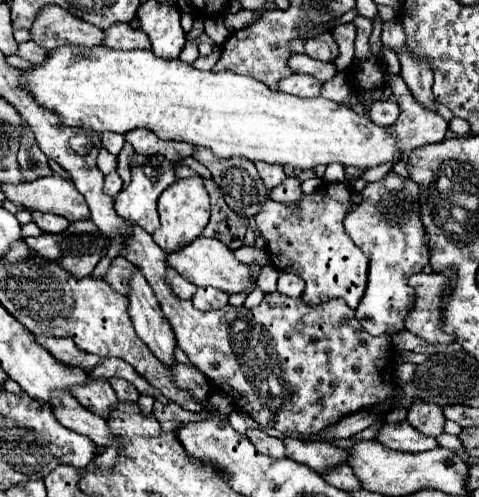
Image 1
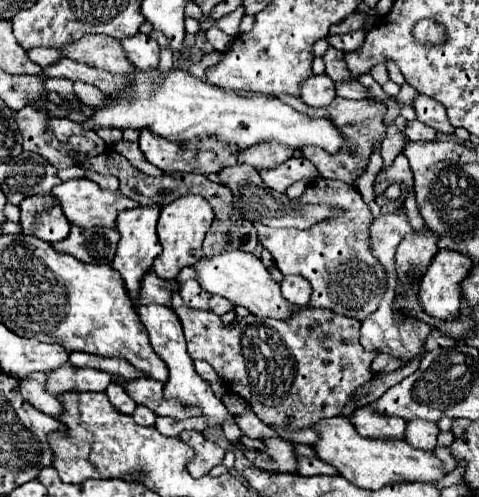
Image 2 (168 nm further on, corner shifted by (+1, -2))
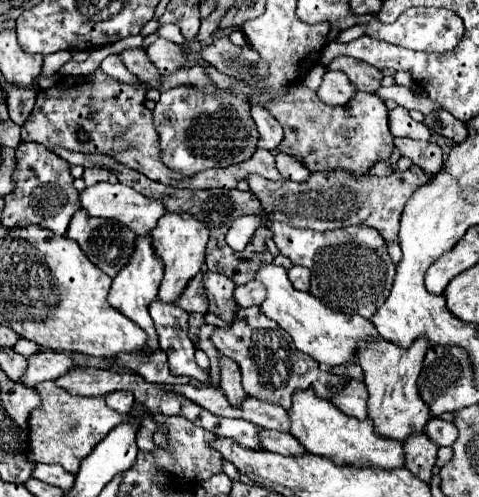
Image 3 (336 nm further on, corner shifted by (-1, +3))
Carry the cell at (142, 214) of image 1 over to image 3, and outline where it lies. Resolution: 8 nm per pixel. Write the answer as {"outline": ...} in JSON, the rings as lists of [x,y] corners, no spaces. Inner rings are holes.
{"outline":[[[136,235],[136,243],[134,243],[134,253],[128,261],[128,265],[124,265],[118,275],[112,281],[112,289],[108,293],[108,301],[112,307],[116,307],[120,313],[124,313],[128,319],[132,319],[134,323],[138,323],[146,333],[148,333],[148,343],[146,343],[146,351],[156,351],[158,349],[158,337],[156,337],[156,329],[152,323],[152,317],[148,313],[148,305],[152,299],[156,299],[158,295],[158,287],[162,281],[162,273],[164,273],[164,265],[160,261],[160,257],[154,253],[152,247],[152,235]]]}

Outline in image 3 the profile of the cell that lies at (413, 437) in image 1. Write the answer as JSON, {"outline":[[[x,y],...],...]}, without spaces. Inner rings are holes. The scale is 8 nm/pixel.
{"outline":[[[352,379],[334,399],[332,403],[346,415],[356,417],[360,421],[368,419],[368,391],[362,381]]]}

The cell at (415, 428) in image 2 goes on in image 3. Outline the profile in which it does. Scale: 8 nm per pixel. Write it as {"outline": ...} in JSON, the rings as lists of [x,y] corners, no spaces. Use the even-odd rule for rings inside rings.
{"outline":[[[416,431],[404,441],[406,469],[412,471],[422,481],[430,481],[432,467],[436,463],[438,445],[426,435],[426,431]]]}

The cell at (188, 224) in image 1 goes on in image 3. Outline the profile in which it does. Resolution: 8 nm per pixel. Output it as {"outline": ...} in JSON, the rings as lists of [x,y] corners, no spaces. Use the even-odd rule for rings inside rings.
{"outline":[[[166,213],[164,217],[160,217],[156,229],[152,231],[154,251],[164,261],[164,279],[158,291],[160,301],[176,301],[178,295],[184,291],[186,283],[202,269],[208,239],[210,231],[206,229],[206,225],[202,225],[202,221],[198,221],[196,217],[190,217],[190,213]]]}

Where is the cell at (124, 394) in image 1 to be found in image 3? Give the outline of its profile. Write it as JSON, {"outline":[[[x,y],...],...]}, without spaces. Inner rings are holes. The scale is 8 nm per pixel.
{"outline":[[[114,391],[106,395],[106,403],[118,413],[130,413],[134,407],[134,395],[130,391]]]}

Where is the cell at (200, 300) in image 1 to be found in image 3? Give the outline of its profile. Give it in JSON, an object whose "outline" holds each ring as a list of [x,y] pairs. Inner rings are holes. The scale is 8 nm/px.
{"outline":[[[248,281],[246,285],[238,285],[234,289],[234,301],[238,307],[252,307],[252,305],[260,305],[264,301],[266,293],[264,287],[256,281]]]}

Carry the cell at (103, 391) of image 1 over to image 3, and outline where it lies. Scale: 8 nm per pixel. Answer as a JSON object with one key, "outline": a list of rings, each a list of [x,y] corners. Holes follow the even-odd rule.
{"outline":[[[42,351],[28,359],[28,369],[26,375],[22,377],[22,383],[26,387],[36,387],[42,381],[64,377],[74,367],[76,363],[70,359],[70,355],[62,351]]]}

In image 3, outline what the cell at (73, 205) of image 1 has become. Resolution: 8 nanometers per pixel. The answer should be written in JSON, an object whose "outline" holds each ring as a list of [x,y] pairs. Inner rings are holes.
{"outline":[[[122,183],[90,185],[84,191],[80,191],[80,203],[82,203],[82,209],[86,209],[86,213],[90,213],[90,217],[114,219],[114,221],[130,227],[136,235],[146,235],[148,231],[152,231],[156,227],[158,219],[162,217],[162,213],[166,213],[166,209],[160,201],[150,199],[150,197],[146,197],[146,195],[142,195],[134,189],[130,189],[128,185],[122,185]]]}

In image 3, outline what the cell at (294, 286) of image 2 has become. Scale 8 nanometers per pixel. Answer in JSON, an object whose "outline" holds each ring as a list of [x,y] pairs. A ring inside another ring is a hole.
{"outline":[[[294,265],[294,267],[288,271],[288,277],[290,277],[290,283],[292,283],[298,291],[308,291],[308,289],[310,289],[310,271],[308,271],[306,267]]]}

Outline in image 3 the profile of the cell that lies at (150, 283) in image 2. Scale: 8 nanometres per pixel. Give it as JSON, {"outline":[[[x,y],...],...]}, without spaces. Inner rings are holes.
{"outline":[[[202,271],[186,285],[182,295],[174,303],[178,303],[188,313],[194,313],[194,311],[206,313],[208,311],[206,297],[204,297],[204,291],[202,291]]]}

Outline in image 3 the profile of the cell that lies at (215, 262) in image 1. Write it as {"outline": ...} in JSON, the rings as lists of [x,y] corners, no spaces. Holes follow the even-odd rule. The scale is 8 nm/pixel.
{"outline":[[[264,263],[262,267],[258,267],[254,273],[254,281],[262,281],[266,289],[266,299],[260,305],[262,313],[274,319],[282,329],[286,329],[292,335],[296,349],[308,353],[318,363],[344,365],[356,355],[358,339],[366,339],[372,337],[372,333],[378,333],[368,319],[360,315],[332,311],[326,305],[322,305],[314,295],[294,289],[288,281],[286,271],[274,263]]]}

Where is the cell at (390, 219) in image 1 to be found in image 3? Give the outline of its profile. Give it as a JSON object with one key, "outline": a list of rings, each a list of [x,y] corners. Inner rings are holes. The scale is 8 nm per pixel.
{"outline":[[[380,335],[374,339],[360,341],[358,361],[360,361],[360,367],[364,369],[364,385],[368,387],[368,393],[370,393],[370,399],[368,399],[370,419],[374,423],[374,429],[380,435],[404,441],[410,433],[422,431],[426,421],[430,419],[426,403],[420,399],[418,387],[416,387],[416,379],[422,369],[428,347],[430,343],[424,337],[416,339],[408,349],[392,345],[392,341],[386,341]]]}

